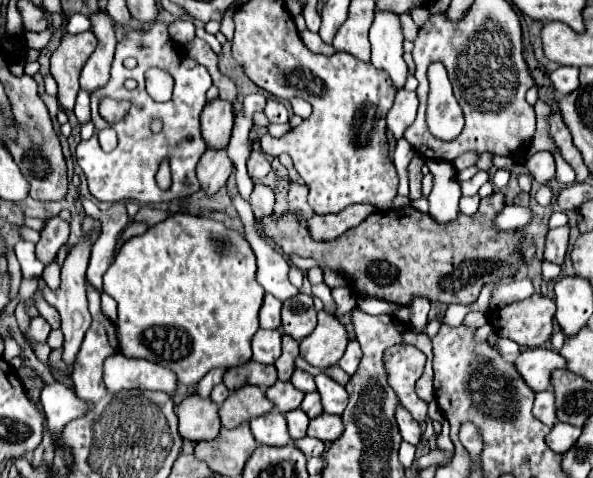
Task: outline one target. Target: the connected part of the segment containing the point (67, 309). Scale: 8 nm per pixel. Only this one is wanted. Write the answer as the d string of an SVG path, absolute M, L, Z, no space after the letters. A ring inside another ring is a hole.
M83 238L79 244L75 244L71 248L71 252L67 254L63 266L61 266L61 286L59 290L53 292L54 296L46 297L46 289L43 288L44 299L57 308L57 312L61 314L61 330L65 334L65 342L63 342L63 362L67 366L73 366L77 352L81 348L83 336L91 324L91 314L87 310L87 288L85 288L85 270L87 270L87 262L89 262L89 254L91 254L91 240Z

